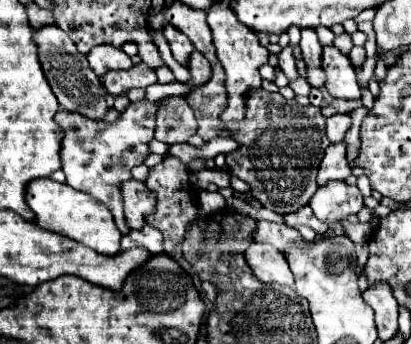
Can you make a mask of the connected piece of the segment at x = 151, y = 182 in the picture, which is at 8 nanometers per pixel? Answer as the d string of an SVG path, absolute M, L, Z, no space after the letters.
M165 156L161 164L153 166L149 172L149 178L145 182L151 190L157 192L157 206L155 206L155 214L147 216L147 224L155 226L161 234L163 234L163 246L165 250L175 248L177 244L183 242L189 224L195 222L195 214L197 214L197 204L195 204L195 190L189 182L189 170L185 168L185 164L179 158L173 156Z

